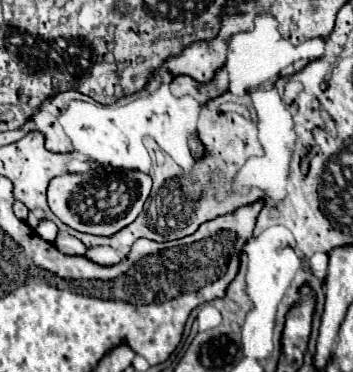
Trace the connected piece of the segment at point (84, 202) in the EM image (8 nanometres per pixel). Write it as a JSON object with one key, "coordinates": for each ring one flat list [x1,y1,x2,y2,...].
{"coordinates":[[110,165,94,167,86,173,64,173,54,177,48,185,48,205,64,225,80,233,112,237,142,213,150,189,152,177,136,169,116,169]]}

